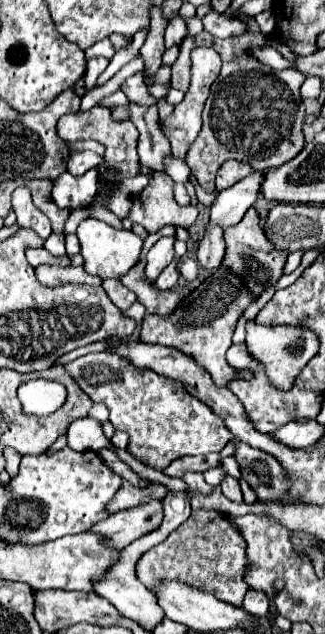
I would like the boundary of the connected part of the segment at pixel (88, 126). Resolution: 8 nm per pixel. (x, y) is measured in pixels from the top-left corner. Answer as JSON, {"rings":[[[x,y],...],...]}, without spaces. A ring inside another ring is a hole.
{"rings":[[[97,104],[91,110],[73,112],[73,114],[63,116],[57,124],[57,134],[63,140],[87,140],[89,138],[89,140],[97,140],[97,142],[105,144],[107,150],[105,150],[103,162],[99,164],[99,170],[101,170],[101,176],[107,180],[123,180],[123,178],[131,178],[131,176],[139,174],[139,156],[137,156],[137,136],[139,134],[137,134],[137,128],[129,120],[115,122],[111,116],[111,108],[107,108],[107,106]],[[107,166],[115,168],[119,174],[117,176],[105,174]]]}

